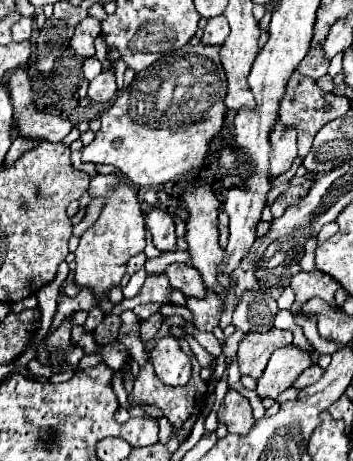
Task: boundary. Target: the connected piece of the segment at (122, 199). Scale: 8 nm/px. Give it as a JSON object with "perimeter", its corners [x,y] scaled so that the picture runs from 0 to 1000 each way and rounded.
{"perimeter":[[[275,377],[258,386],[258,403],[246,416],[258,421],[258,430],[292,425],[303,443],[292,447],[275,482],[235,503],[229,525],[212,542],[212,573],[218,573],[212,620],[252,625],[275,651],[275,664],[297,681],[320,677],[320,659],[309,655],[303,642],[309,629],[320,620],[337,620],[365,560],[399,551],[411,538],[411,482],[405,482],[399,443],[388,434],[388,421],[360,399],[337,399],[337,395],[343,390],[326,377],[309,382]]]}

